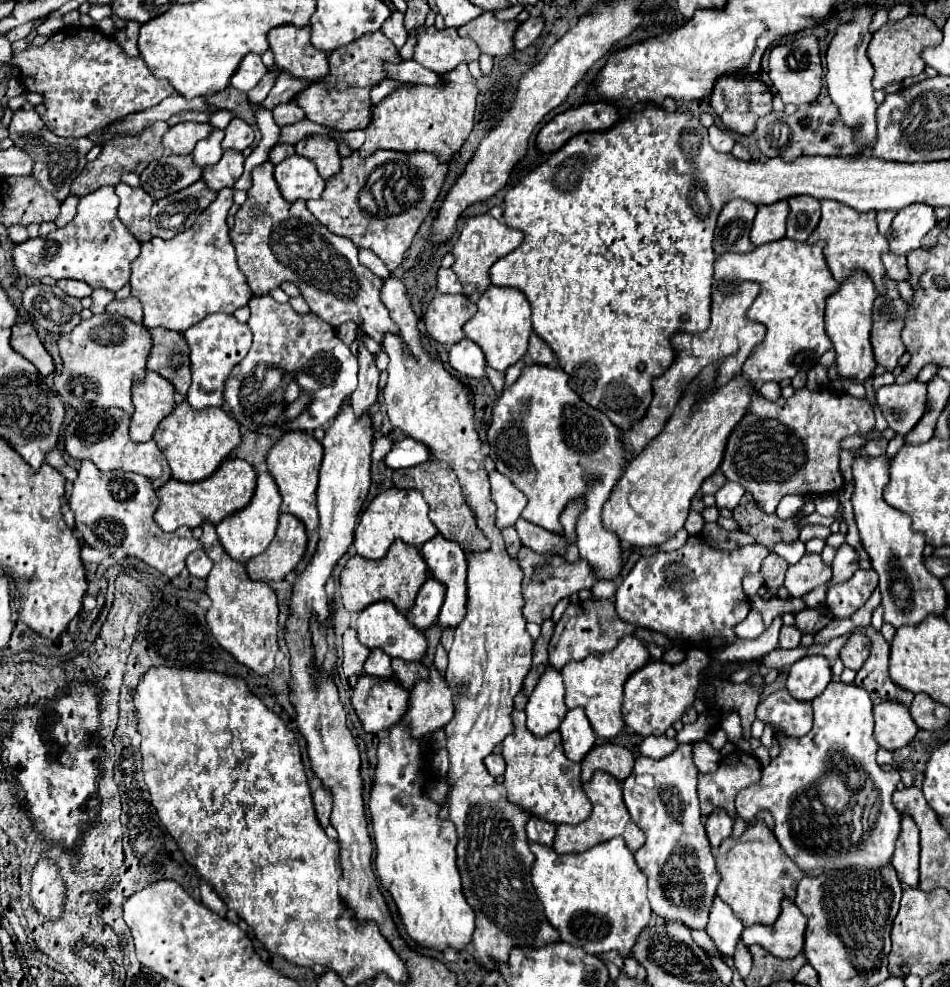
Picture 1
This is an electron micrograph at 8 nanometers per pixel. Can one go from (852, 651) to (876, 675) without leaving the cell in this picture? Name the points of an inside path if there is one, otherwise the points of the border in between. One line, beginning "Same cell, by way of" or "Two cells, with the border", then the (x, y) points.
Two cells, with the border (851, 634), (862, 633), (871, 641), (870, 656), (857, 672)

